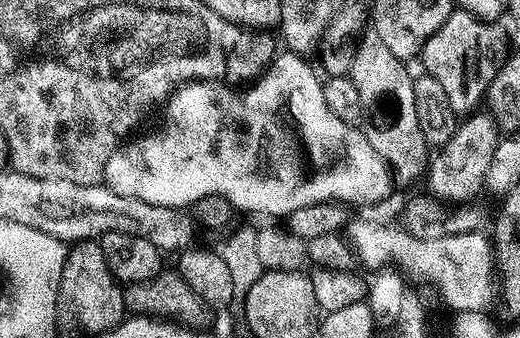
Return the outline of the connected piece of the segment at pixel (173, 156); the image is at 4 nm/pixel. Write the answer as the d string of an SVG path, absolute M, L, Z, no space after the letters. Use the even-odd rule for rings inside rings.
M293 52L275 53L273 62L266 67L261 77L249 88L246 88L251 88L251 90L242 88L229 90L228 87L222 86L226 84L218 80L212 82L199 80L179 86L165 103L166 123L162 126L162 134L154 134L151 138L135 137L125 144L119 145L118 150L112 152L112 156L108 156L104 184L108 189L120 196L132 196L133 198L145 200L148 204L177 206L179 208L193 207L196 200L204 200L204 196L219 194L227 198L234 205L235 211L242 212L242 210L247 210L250 214L267 214L270 217L267 219L270 220L285 219L292 212L296 212L296 208L308 208L308 204L320 204L321 202L332 201L343 204L384 201L390 194L390 182L392 183L392 172L390 168L386 165L385 160L374 151L372 144L366 139L365 133L359 127L344 124L344 120L338 119L332 112L332 108L328 108L328 100L324 100L324 92L322 91L324 85L323 79L320 77L319 71L313 65L310 67L306 61L307 59L301 54Z

